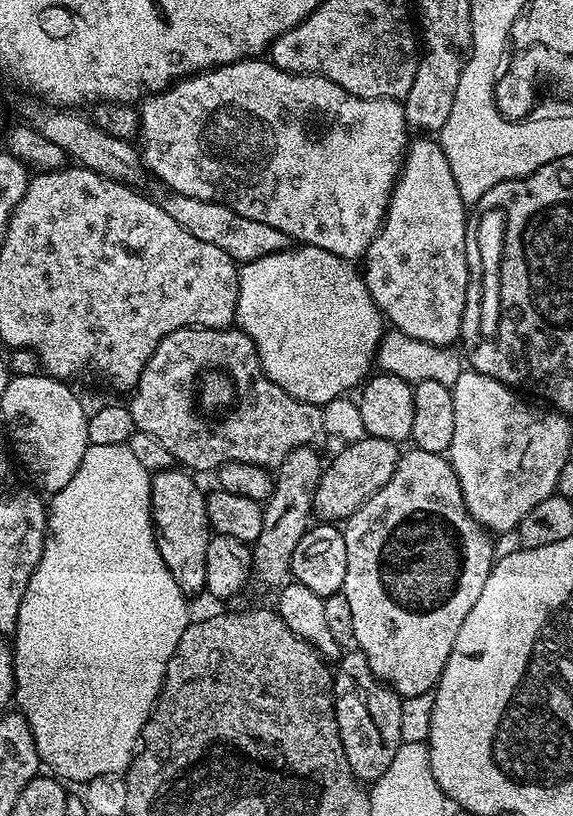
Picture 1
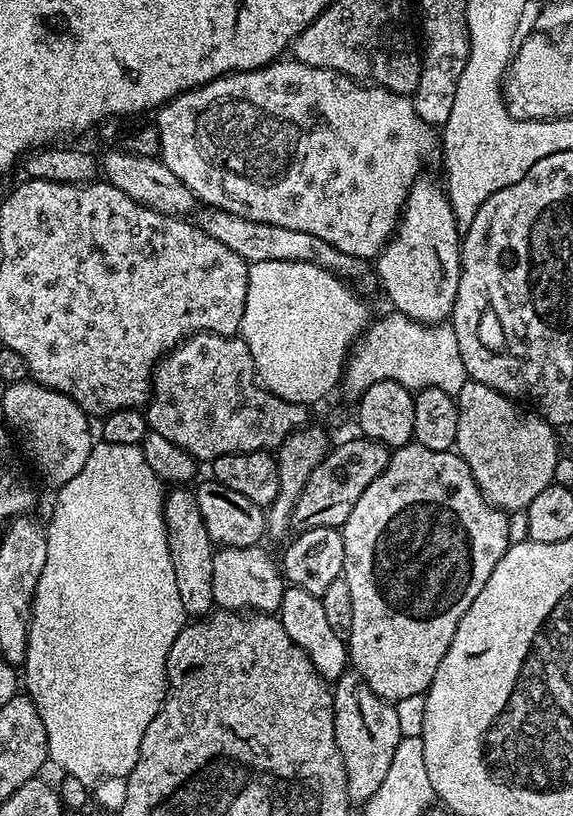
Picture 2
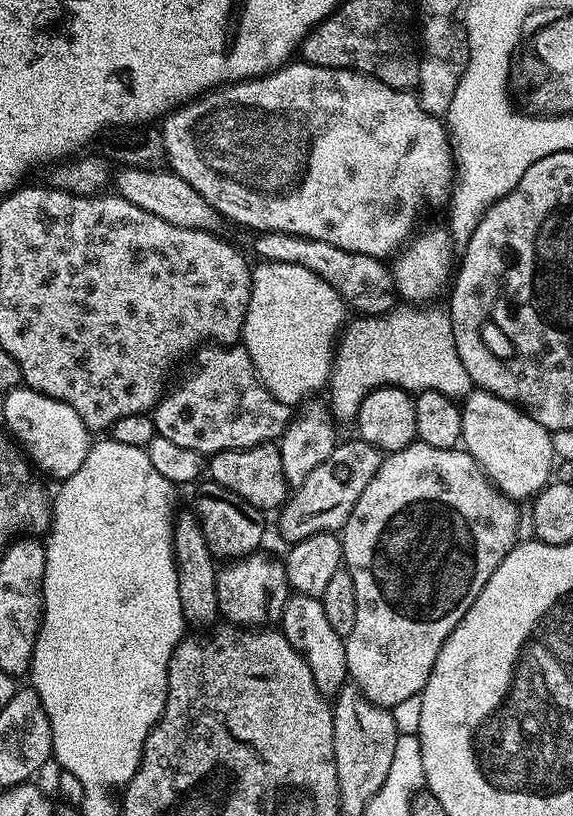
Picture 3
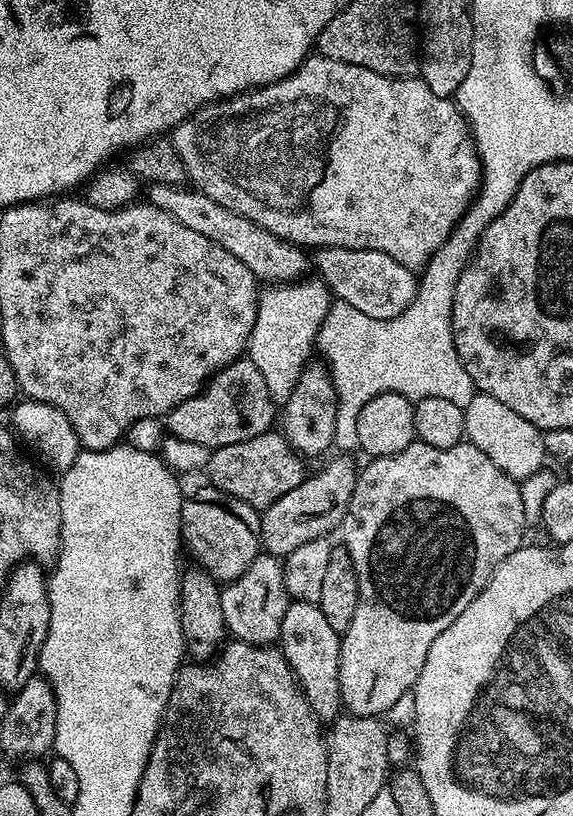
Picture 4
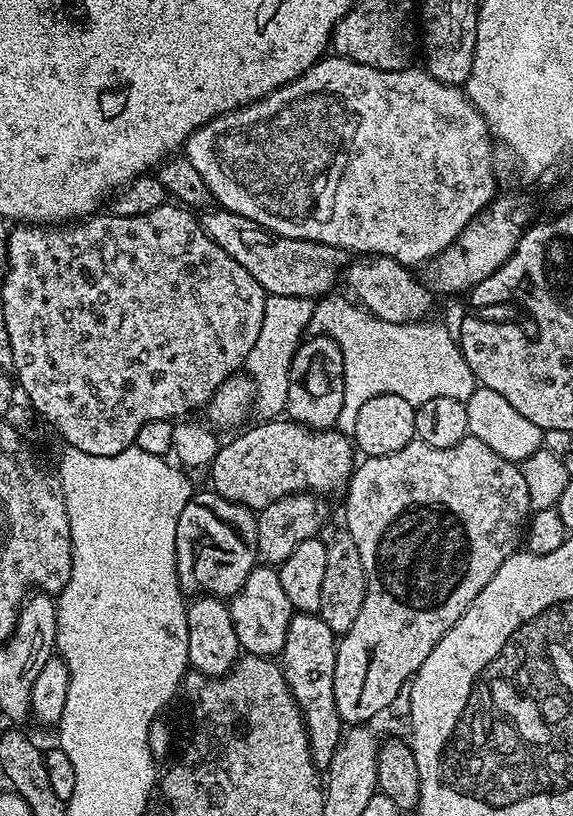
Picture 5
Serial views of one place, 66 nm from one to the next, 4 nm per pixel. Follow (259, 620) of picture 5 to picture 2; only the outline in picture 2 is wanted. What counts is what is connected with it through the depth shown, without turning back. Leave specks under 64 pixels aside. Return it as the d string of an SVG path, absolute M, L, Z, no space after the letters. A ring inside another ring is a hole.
M264 546L220 548L214 551L213 605L226 612L276 614L284 601L286 581L279 563L272 561Z

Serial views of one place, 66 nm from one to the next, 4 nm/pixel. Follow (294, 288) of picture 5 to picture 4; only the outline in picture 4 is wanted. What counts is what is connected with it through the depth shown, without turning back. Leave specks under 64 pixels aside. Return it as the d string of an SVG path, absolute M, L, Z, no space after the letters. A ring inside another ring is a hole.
M154 184L147 189L146 200L155 208L166 210L166 214L170 214L172 218L178 218L182 226L198 230L198 234L210 238L210 242L218 242L222 250L230 250L230 254L234 254L238 262L246 265L246 270L255 274L257 281L267 282L269 285L290 284L309 275L310 256L301 245L291 244L290 241L275 236L250 218L214 202L214 198L210 198L205 192L188 186L175 188L169 184Z

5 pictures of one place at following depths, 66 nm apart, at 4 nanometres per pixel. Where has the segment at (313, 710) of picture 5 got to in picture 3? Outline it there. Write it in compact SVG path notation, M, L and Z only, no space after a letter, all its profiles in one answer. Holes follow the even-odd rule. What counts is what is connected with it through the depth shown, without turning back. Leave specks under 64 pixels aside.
M299 594L289 595L284 613L278 621L278 628L288 639L290 646L294 646L298 654L302 654L306 666L310 666L310 674L314 674L316 689L326 698L335 697L349 679L344 649L345 637L334 634L330 622L326 619L326 610L319 598Z

